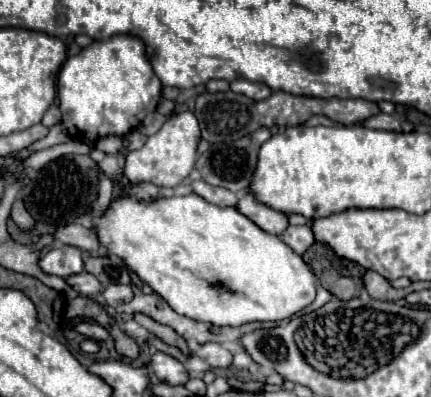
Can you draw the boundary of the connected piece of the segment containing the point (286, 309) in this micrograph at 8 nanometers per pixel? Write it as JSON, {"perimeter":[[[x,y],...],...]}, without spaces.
{"perimeter":[[[188,193],[188,195],[172,195],[172,197],[158,197],[154,201],[140,201],[136,197],[128,197],[122,195],[118,199],[114,199],[102,213],[90,211],[92,217],[92,231],[96,233],[100,245],[110,253],[116,255],[130,271],[134,271],[146,285],[150,285],[176,313],[186,315],[190,319],[196,321],[206,321],[212,325],[230,325],[230,327],[238,327],[250,321],[282,321],[288,319],[290,315],[298,313],[300,309],[304,309],[306,305],[310,305],[314,301],[316,295],[316,277],[312,275],[310,267],[302,261],[302,257],[298,257],[288,245],[284,245],[276,235],[270,235],[266,231],[262,231],[260,227],[256,227],[248,217],[240,215],[240,211],[236,211],[236,207],[216,207],[212,203],[208,203],[206,199],[202,199],[196,193]]]}

